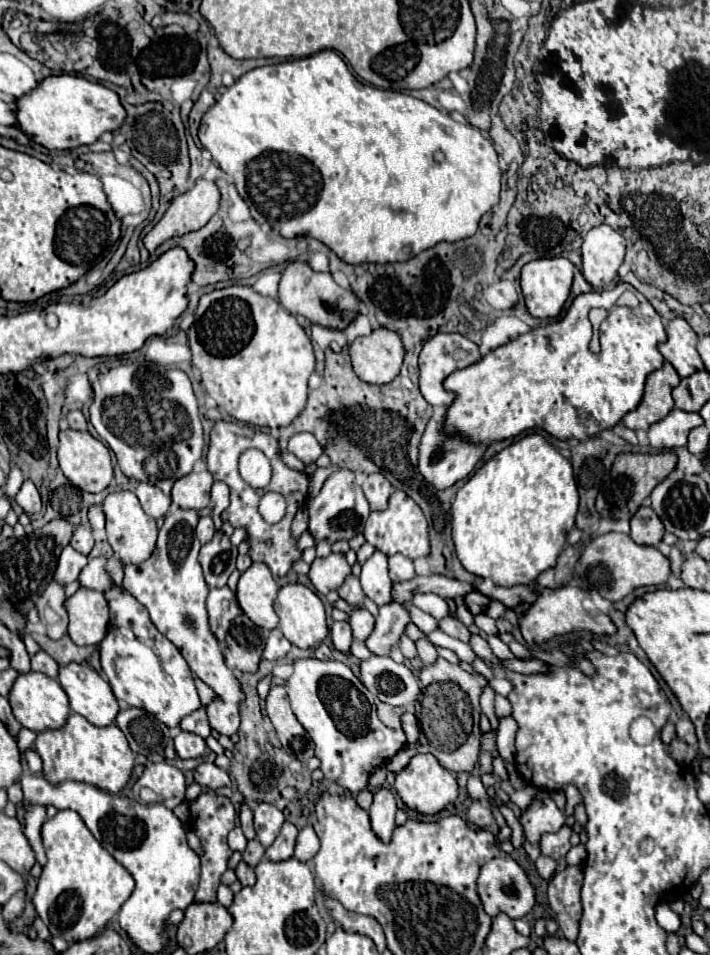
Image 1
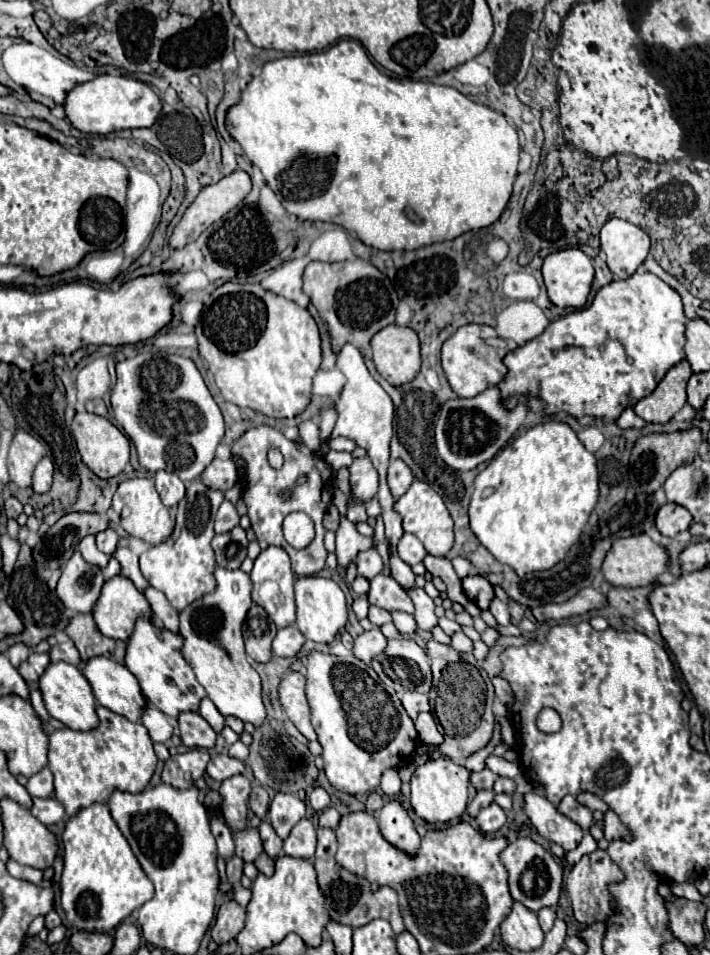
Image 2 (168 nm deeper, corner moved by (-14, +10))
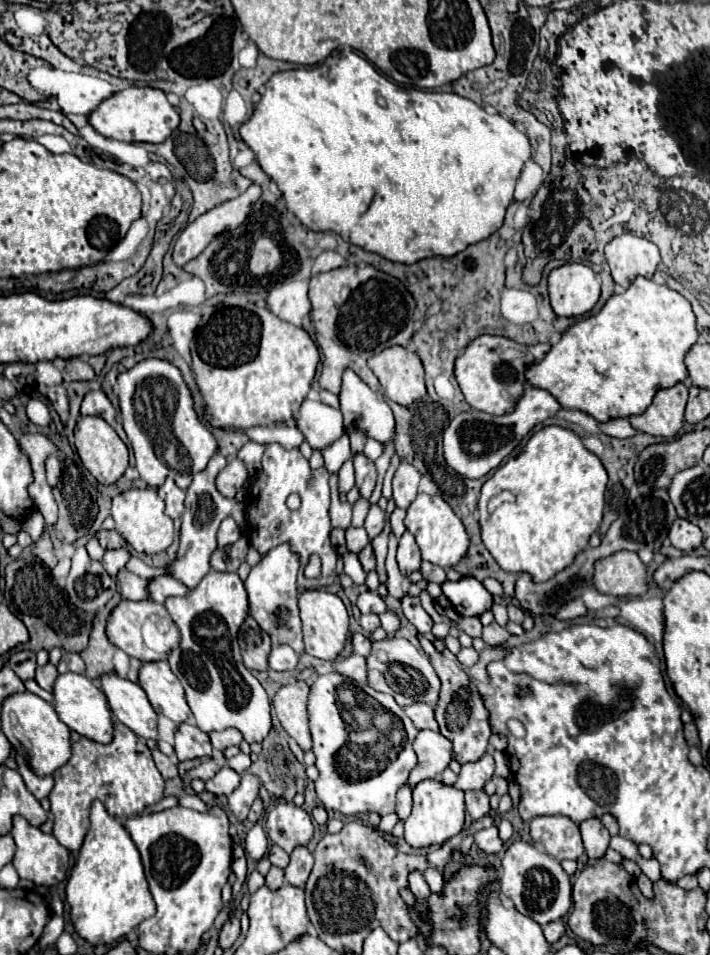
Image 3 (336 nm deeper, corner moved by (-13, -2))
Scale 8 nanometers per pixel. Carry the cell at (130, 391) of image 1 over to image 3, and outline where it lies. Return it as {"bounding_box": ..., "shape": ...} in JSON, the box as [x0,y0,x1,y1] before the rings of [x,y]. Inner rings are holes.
{"bounding_box":[113,360,217,490],"shape":[[[143,360],[117,376],[113,392],[119,398],[123,430],[133,446],[135,468],[141,480],[151,488],[159,488],[171,474],[175,484],[187,490],[193,476],[203,472],[217,452],[217,438],[211,426],[195,412],[191,390],[179,368],[167,360]]]}

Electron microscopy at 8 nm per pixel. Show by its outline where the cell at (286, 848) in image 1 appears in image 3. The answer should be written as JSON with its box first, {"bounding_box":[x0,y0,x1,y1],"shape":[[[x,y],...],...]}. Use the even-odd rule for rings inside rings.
{"bounding_box":[285,846,313,886],"shape":[[[297,846],[291,852],[289,866],[285,868],[285,882],[293,886],[305,886],[311,868],[313,868],[313,854],[307,850],[307,846]]]}

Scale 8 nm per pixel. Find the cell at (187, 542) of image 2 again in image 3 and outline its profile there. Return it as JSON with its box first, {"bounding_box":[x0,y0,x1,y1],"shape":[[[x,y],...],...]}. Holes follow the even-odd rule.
{"bounding_box":[167,454,247,590],"shape":[[[215,454],[207,468],[203,472],[199,472],[191,486],[187,488],[187,498],[185,498],[185,512],[181,516],[181,530],[179,530],[179,538],[181,538],[181,544],[179,544],[179,550],[177,550],[177,558],[167,566],[167,574],[179,582],[183,582],[189,590],[193,590],[201,578],[211,570],[209,566],[209,558],[215,550],[215,534],[217,534],[217,528],[221,524],[223,518],[227,516],[233,516],[237,520],[237,524],[243,528],[247,518],[245,518],[245,508],[243,504],[235,502],[235,500],[229,500],[225,496],[221,496],[215,488],[215,476],[227,466],[227,458],[221,456],[221,454]]]}

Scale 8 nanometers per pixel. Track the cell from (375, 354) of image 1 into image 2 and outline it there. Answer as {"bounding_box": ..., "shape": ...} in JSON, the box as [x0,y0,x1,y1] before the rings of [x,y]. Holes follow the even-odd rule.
{"bounding_box":[372,326,420,386],"shape":[[[386,326],[372,336],[372,360],[392,386],[408,384],[420,370],[420,344],[412,328]]]}

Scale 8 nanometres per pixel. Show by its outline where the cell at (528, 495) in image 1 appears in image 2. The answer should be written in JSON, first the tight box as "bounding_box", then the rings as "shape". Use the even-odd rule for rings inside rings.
{"bounding_box":[470,422,598,576],"shape":[[[544,422],[522,436],[514,438],[474,480],[474,496],[470,502],[470,528],[488,552],[502,564],[512,566],[518,576],[548,570],[580,540],[580,534],[598,502],[598,466],[592,452],[584,448],[576,432],[566,422]],[[494,486],[496,494],[482,498],[482,490]]]}

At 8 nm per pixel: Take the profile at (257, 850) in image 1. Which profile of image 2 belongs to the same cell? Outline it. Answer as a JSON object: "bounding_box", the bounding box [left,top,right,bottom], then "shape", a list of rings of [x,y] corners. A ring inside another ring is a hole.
{"bounding_box":[258,822,282,858],"shape":[[[262,822],[262,824],[258,826],[258,830],[260,830],[262,842],[264,842],[264,852],[266,852],[270,858],[282,856],[282,838],[274,832],[274,828],[272,828],[268,822]]]}

